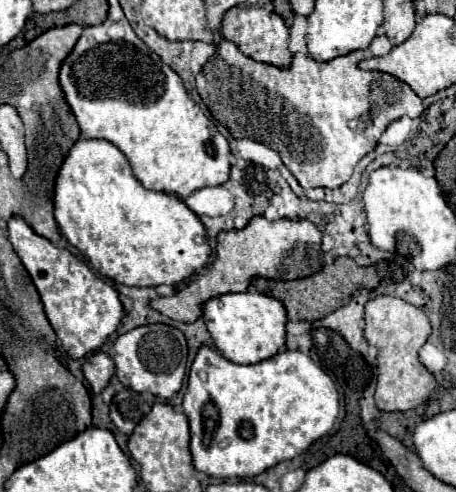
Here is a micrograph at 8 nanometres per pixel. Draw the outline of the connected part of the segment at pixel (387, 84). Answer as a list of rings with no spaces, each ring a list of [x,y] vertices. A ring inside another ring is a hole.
[[[382,35],[374,37],[368,49],[358,49],[330,61],[320,63],[314,61],[310,55],[296,53],[290,67],[274,67],[246,57],[234,43],[222,39],[216,53],[196,75],[196,89],[214,119],[218,119],[232,133],[234,139],[252,139],[278,151],[284,165],[302,187],[336,189],[350,179],[354,165],[366,153],[374,151],[380,135],[392,121],[404,115],[414,119],[424,111],[422,99],[400,79],[380,71],[358,69],[358,63],[362,59],[386,55],[390,49],[392,43]]]

